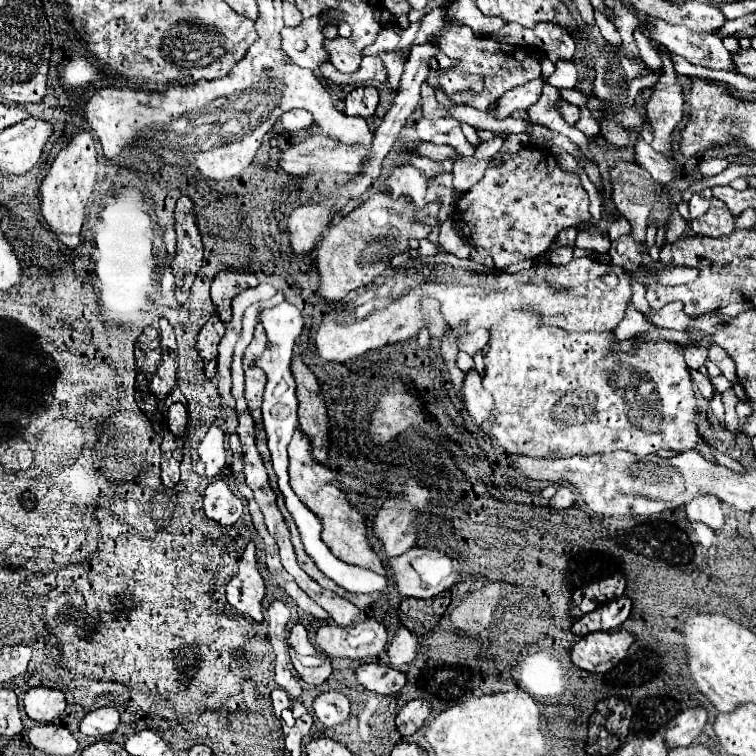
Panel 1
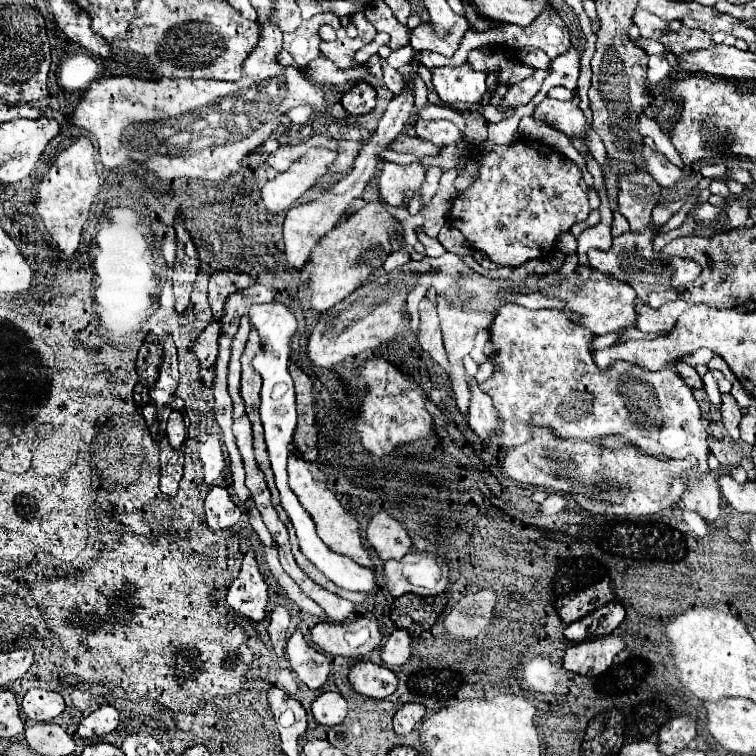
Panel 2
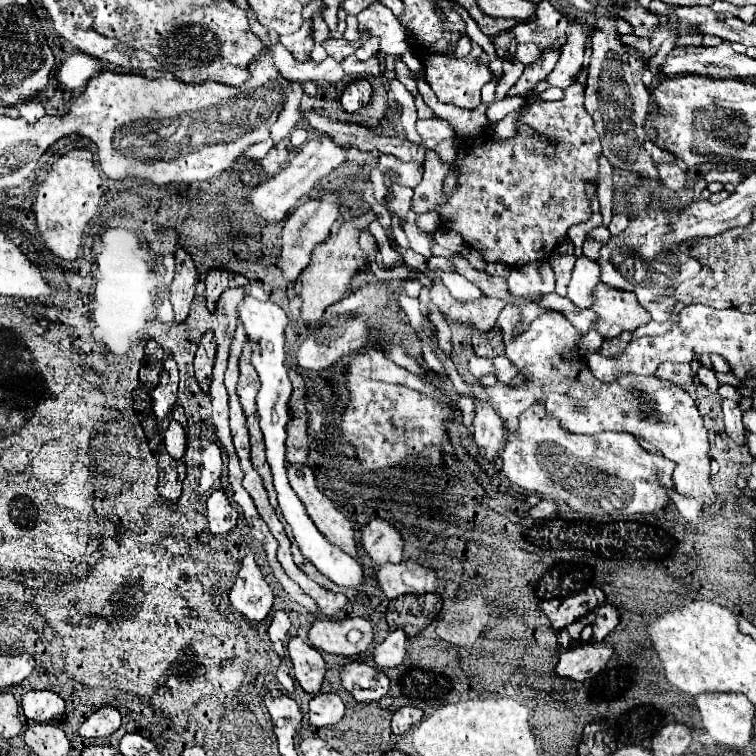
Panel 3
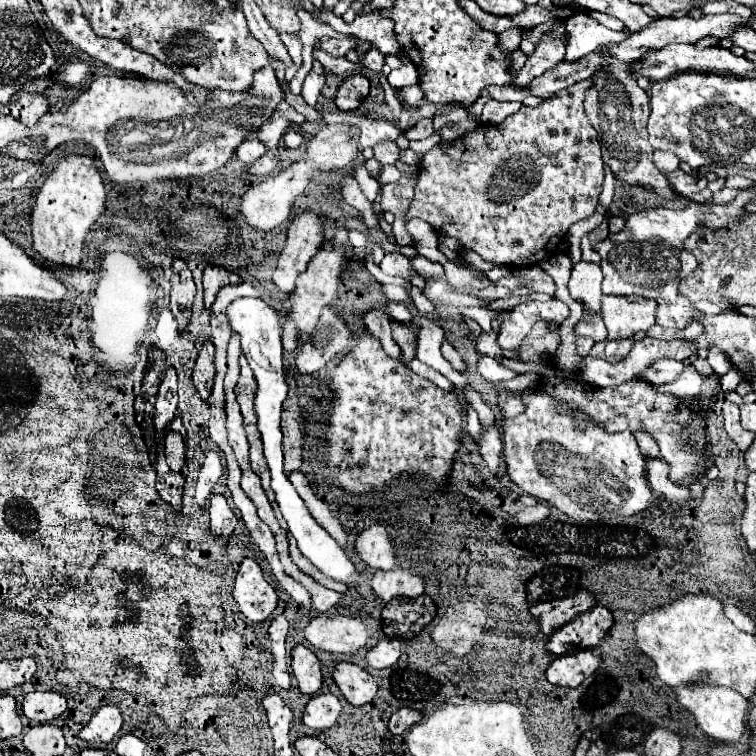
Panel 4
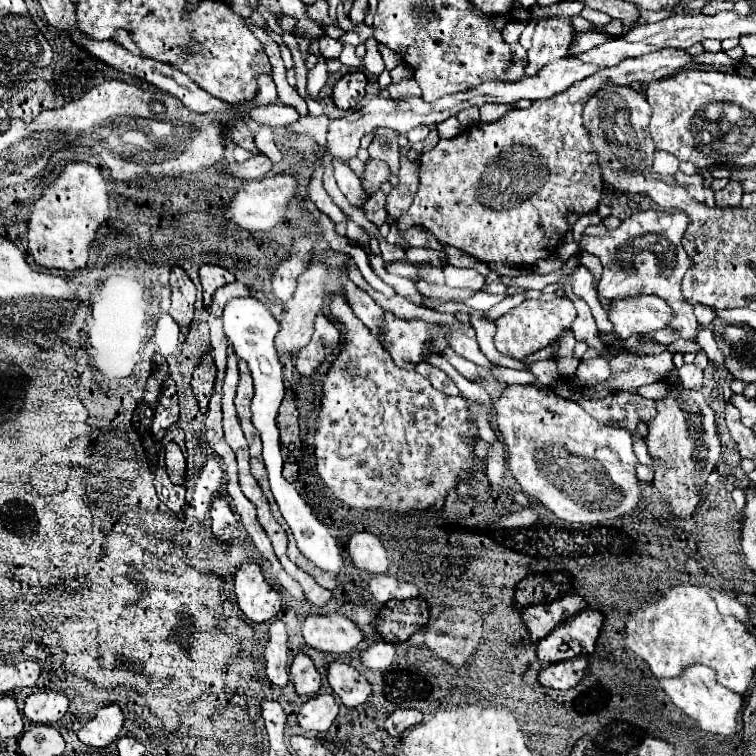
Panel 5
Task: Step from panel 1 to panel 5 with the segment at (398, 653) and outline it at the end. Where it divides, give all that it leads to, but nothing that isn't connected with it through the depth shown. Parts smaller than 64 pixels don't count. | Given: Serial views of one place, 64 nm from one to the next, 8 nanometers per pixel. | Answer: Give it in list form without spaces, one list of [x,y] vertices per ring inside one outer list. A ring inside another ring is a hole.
[[[376,642],[370,648],[360,652],[360,662],[366,668],[372,668],[372,670],[384,670],[384,668],[388,668],[388,664],[392,664],[394,656],[396,656],[396,646],[394,644]]]

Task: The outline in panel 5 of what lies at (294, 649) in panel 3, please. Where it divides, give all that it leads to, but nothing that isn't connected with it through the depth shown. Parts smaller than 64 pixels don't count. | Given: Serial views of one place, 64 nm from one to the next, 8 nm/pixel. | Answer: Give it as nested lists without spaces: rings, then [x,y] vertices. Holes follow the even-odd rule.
[[[298,654],[290,666],[292,684],[296,694],[314,696],[320,690],[320,674],[316,672],[312,660],[306,654]]]

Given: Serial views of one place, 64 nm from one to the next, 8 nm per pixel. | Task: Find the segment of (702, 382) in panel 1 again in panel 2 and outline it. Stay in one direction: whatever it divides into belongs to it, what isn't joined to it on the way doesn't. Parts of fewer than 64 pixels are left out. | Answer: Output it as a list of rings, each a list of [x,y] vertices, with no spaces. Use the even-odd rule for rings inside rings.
[[[678,362],[678,364],[674,366],[674,370],[676,370],[676,374],[678,374],[690,388],[702,388],[702,378],[700,378],[698,372],[696,372],[692,366],[688,366],[686,362]]]

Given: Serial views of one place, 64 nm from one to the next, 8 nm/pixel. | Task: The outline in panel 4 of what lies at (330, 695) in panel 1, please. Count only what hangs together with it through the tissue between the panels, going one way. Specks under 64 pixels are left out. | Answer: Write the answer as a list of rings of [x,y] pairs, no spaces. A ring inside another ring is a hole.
[[[314,694],[302,712],[302,724],[312,730],[326,730],[336,722],[340,710],[340,700],[334,694]]]

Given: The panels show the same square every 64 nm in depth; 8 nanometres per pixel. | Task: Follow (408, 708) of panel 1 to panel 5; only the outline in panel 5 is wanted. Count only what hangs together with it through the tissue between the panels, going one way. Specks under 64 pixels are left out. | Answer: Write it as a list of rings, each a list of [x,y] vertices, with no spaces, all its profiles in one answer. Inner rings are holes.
[[[396,710],[388,716],[388,720],[384,722],[384,728],[390,736],[400,736],[402,732],[406,732],[410,726],[418,722],[422,722],[420,710]]]

